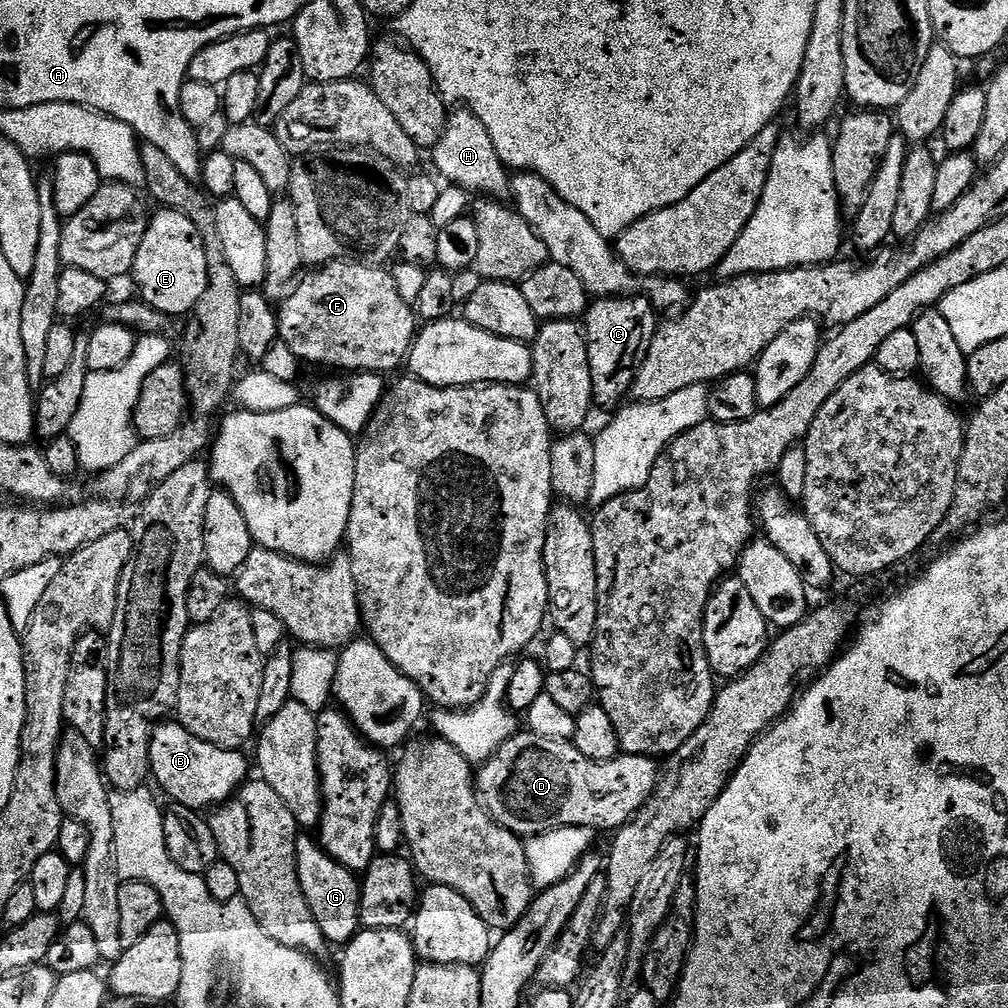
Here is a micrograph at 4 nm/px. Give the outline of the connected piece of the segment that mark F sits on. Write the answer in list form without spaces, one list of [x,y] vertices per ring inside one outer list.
[[[337,262],[309,271],[279,305],[280,340],[290,346],[305,365],[337,368],[340,374],[389,374],[399,364],[401,367],[407,361],[408,351],[416,338],[418,317],[413,305],[402,302],[402,294],[398,294],[391,275],[384,271],[383,267],[363,262]]]

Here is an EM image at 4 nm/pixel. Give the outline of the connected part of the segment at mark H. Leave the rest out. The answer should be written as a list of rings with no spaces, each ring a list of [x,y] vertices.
[[[457,107],[449,115],[445,132],[436,147],[431,149],[430,156],[440,171],[438,176],[441,181],[456,185],[473,197],[504,202],[512,196],[509,169],[502,162],[502,158],[498,158],[498,150],[494,142],[490,142],[486,126],[482,126],[480,119],[466,107]]]

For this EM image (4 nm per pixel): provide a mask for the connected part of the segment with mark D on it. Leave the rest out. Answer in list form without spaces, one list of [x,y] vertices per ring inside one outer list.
[[[527,730],[517,731],[516,735],[512,736],[505,742],[500,749],[497,750],[492,757],[490,757],[483,764],[479,765],[478,771],[475,773],[475,790],[476,796],[480,802],[480,807],[488,812],[489,818],[496,824],[500,825],[506,831],[510,831],[519,838],[531,838],[533,836],[540,836],[544,832],[552,832],[556,828],[590,828],[599,830],[599,828],[609,828],[615,830],[621,828],[622,825],[627,824],[636,811],[641,808],[643,804],[647,804],[649,798],[652,796],[652,791],[656,789],[656,783],[660,781],[662,772],[658,767],[656,769],[657,761],[650,756],[630,756],[621,754],[615,756],[610,762],[605,764],[598,764],[590,758],[584,757],[583,754],[578,754],[578,750],[567,740],[547,740],[541,736],[536,736],[534,733]]]

